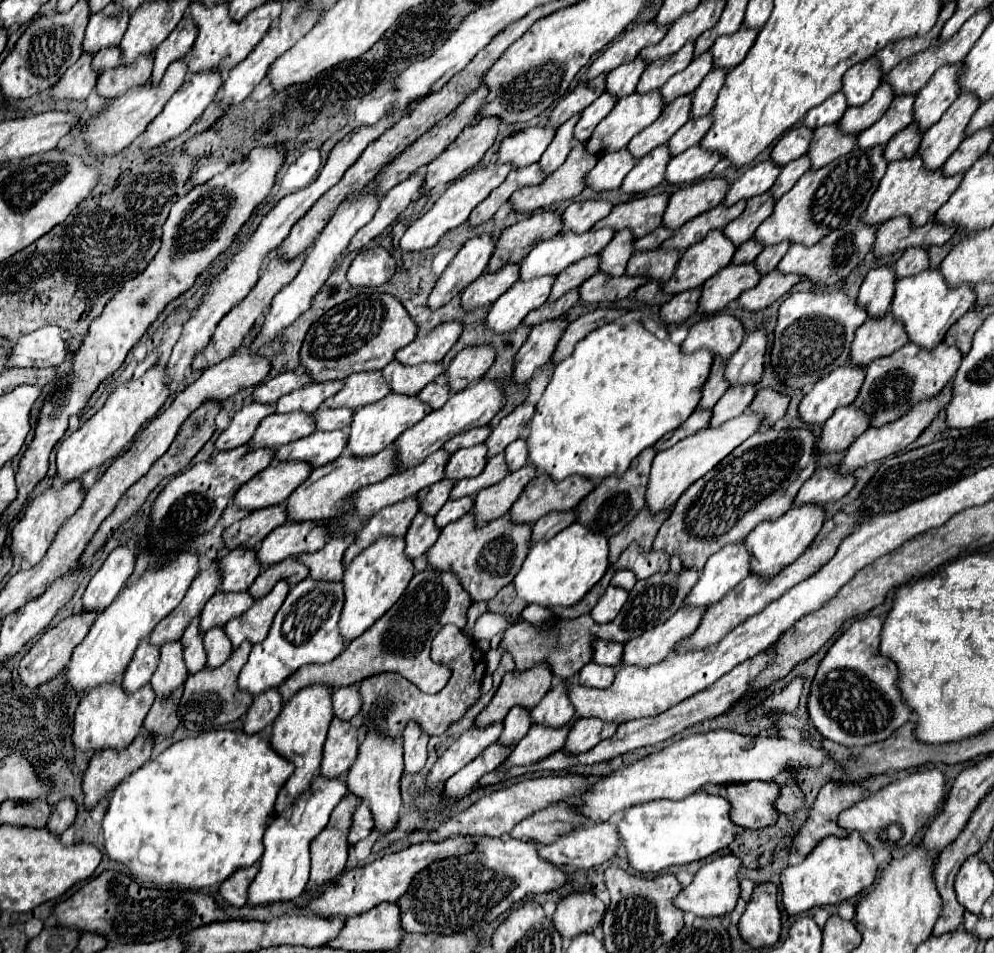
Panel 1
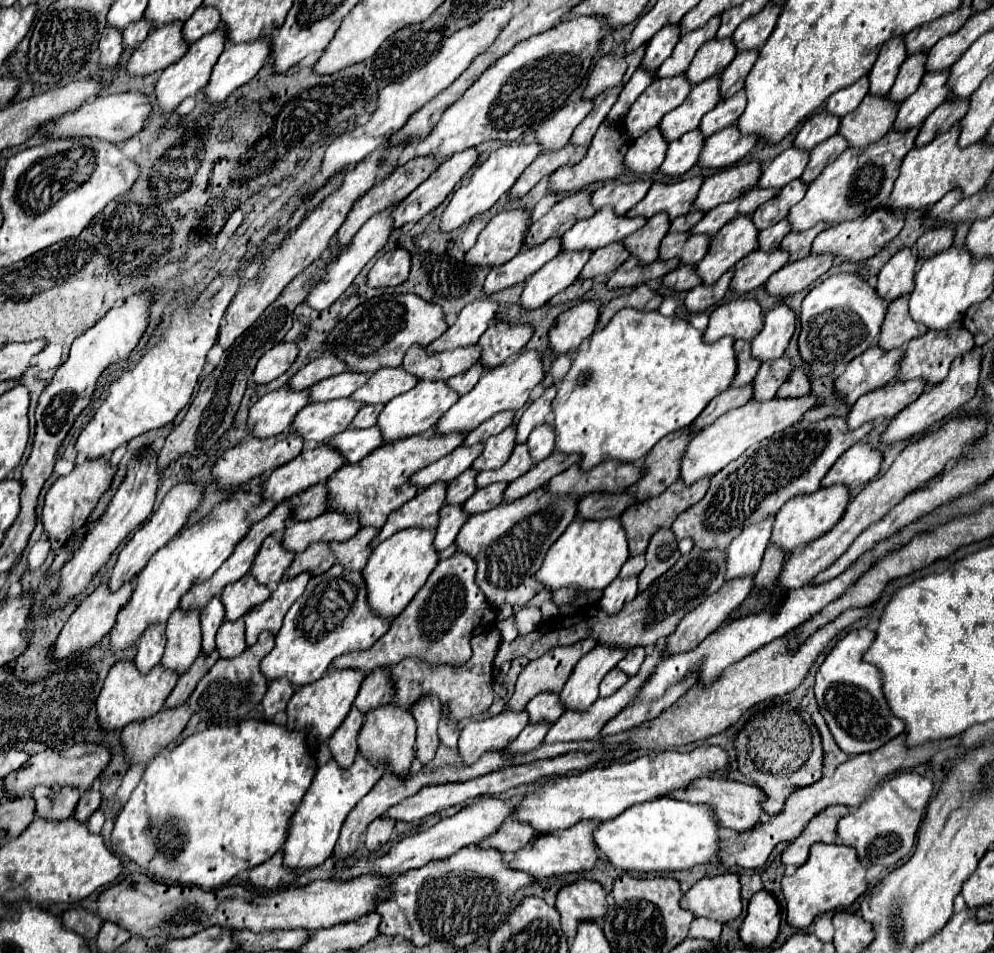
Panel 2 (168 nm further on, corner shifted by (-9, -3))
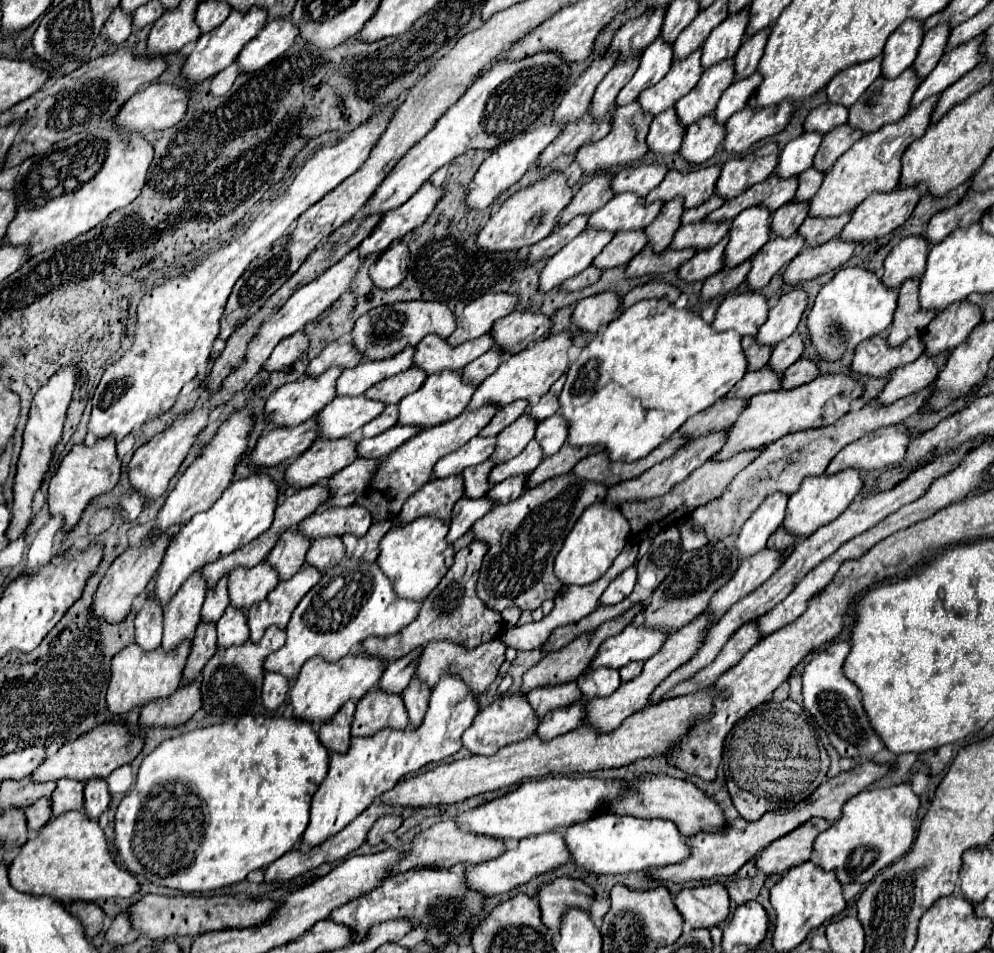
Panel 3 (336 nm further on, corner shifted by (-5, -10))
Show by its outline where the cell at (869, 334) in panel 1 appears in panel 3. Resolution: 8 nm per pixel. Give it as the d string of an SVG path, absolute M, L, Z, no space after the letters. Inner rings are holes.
M906 280L898 290L898 306L894 312L892 328L888 328L888 346L896 348L912 336L920 336L934 312L920 312L918 306L918 280Z

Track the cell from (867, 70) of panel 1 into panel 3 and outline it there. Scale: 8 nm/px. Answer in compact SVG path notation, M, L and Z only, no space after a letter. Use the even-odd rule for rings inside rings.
M906 20L892 36L888 36L888 44L882 52L884 78L894 80L894 76L900 76L914 62L922 36L922 22L916 20Z

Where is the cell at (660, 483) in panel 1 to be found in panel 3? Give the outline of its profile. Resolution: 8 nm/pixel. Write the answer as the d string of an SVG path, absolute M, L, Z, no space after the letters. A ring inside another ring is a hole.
M834 374L834 376L818 376L816 380L798 386L794 390L774 390L752 396L738 416L738 420L726 430L724 446L710 460L728 460L728 456L736 456L746 450L758 450L786 434L794 434L808 428L820 428L834 424L840 416L844 416L850 408L850 402L860 398L862 384L850 376Z

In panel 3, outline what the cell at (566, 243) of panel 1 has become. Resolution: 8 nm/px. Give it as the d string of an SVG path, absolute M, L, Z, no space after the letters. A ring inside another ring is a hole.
M624 192L608 200L604 208L590 214L588 230L608 230L612 234L626 232L626 230L644 230L654 216L660 212L662 204L642 204L640 198L632 192Z

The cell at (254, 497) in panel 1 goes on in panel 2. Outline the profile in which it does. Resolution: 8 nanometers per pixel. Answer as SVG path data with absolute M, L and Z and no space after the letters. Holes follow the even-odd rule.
M318 445L314 449L302 451L296 459L278 467L264 483L262 497L274 503L290 499L296 493L302 493L310 485L326 483L332 473L336 473L346 463L340 457L340 451L332 445Z

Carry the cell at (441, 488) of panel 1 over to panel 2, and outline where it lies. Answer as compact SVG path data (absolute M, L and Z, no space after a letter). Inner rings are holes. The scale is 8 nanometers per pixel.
M470 467L464 473L460 473L454 481L450 481L446 501L456 503L456 505L466 503L472 497L472 493L476 491L476 475L478 475L478 471Z

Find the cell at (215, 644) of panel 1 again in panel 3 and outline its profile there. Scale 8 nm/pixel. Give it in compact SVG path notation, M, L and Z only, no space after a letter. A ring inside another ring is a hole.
M228 606L224 616L216 622L216 630L218 630L218 650L244 644L248 640L246 612Z

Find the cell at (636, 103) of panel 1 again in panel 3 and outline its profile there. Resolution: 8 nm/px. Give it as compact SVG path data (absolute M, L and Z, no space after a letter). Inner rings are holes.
M696 50L686 60L672 64L670 72L656 86L644 90L638 96L642 112L650 116L658 116L668 108L674 108L674 104L696 86L700 76L702 76L700 50Z

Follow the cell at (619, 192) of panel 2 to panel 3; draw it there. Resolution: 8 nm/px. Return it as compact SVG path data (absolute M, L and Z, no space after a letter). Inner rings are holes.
M652 164L652 166L626 166L612 178L612 190L614 194L622 192L634 192L644 200L650 190L654 190L666 176L666 168Z

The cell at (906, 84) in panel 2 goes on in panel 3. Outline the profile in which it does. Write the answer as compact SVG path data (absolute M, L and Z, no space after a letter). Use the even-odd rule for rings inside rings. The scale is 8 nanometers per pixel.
M940 24L926 32L926 36L922 38L922 44L918 48L918 56L912 64L912 70L916 72L918 78L926 78L934 70L934 66L938 64L938 60L944 54L948 34L950 34L948 24Z

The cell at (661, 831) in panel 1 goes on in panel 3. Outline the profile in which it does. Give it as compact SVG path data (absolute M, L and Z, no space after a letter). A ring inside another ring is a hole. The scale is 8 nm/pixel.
M596 814L586 822L574 824L566 830L564 840L574 862L596 874L626 874L660 868L678 864L690 854L688 838L680 834L672 820L644 820L620 814Z

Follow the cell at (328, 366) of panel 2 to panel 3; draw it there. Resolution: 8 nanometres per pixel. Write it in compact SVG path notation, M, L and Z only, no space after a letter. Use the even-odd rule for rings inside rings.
M328 344L322 354L318 358L314 358L308 368L306 368L306 376L316 378L320 376L324 370L338 366L342 370L346 368L354 368L360 362L360 352L356 352L356 348L352 348L352 344Z

